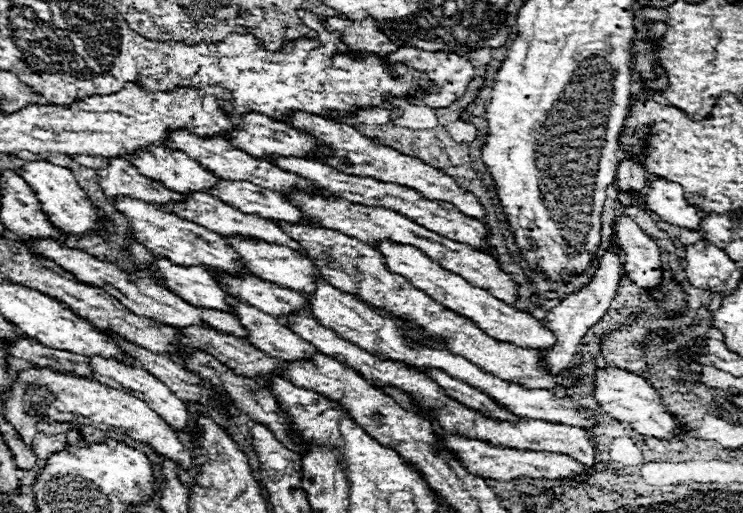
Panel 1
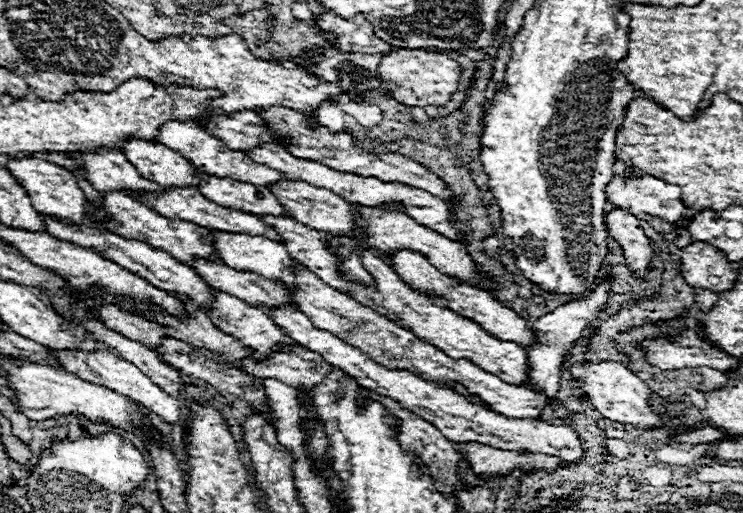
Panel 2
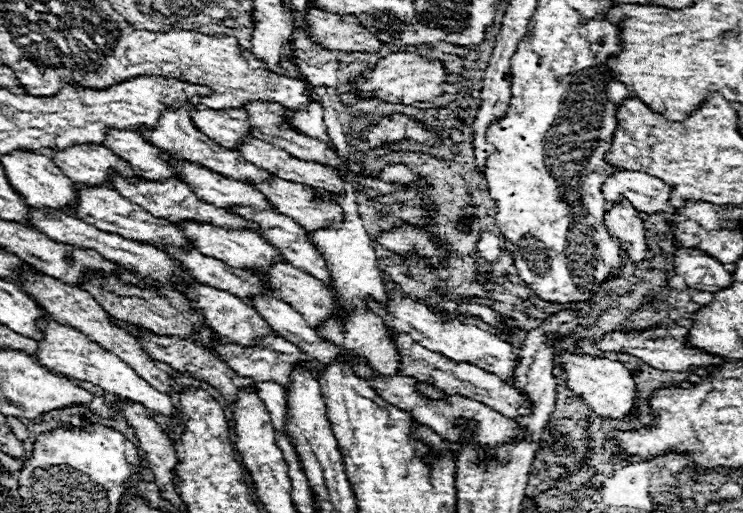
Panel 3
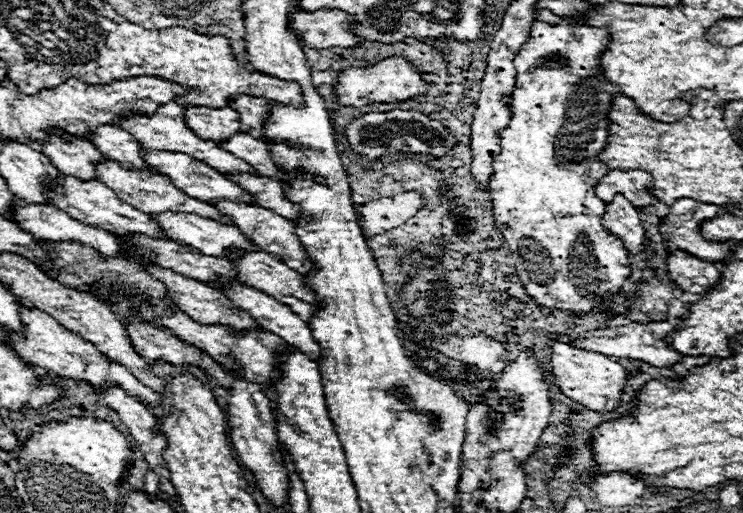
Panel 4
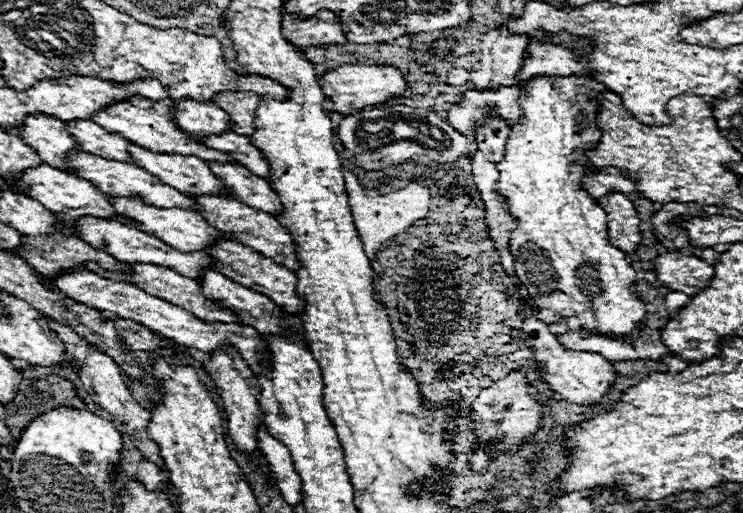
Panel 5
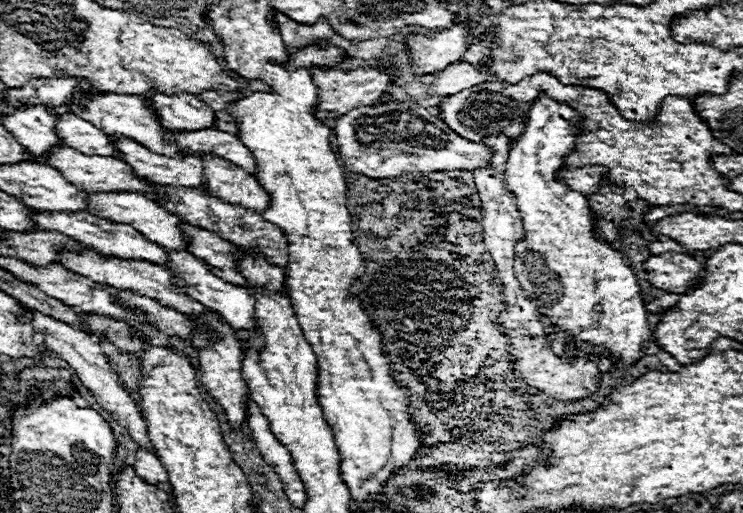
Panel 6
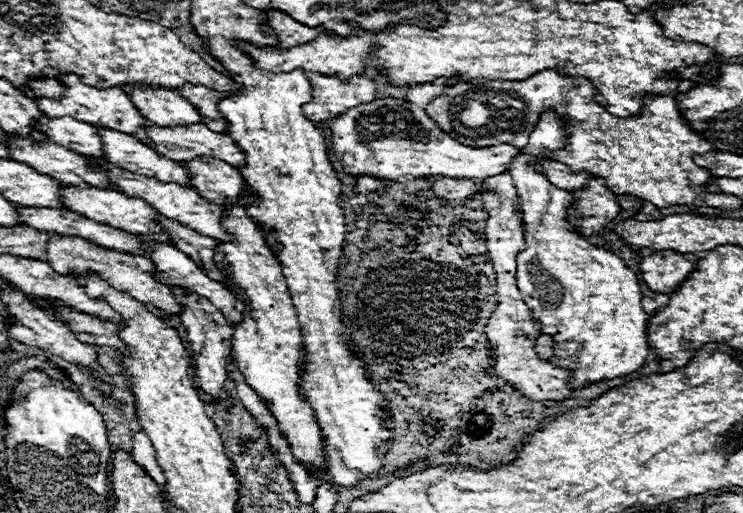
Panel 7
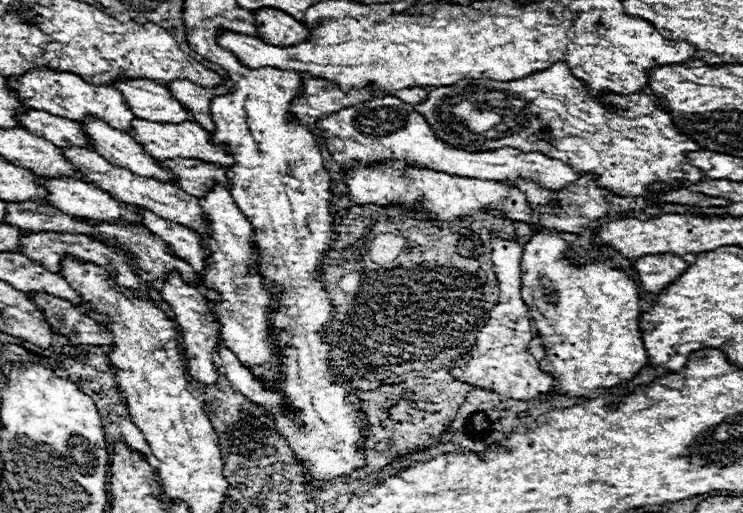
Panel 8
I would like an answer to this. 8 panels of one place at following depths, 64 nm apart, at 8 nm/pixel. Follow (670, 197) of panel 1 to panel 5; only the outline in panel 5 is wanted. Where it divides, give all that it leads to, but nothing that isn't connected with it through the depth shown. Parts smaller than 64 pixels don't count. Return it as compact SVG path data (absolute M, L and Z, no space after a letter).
M612 166L602 168L598 174L586 174L584 186L596 200L608 196L610 192L624 192L628 198L630 196L640 198L636 182L632 182L626 172L620 172L618 168L612 168Z

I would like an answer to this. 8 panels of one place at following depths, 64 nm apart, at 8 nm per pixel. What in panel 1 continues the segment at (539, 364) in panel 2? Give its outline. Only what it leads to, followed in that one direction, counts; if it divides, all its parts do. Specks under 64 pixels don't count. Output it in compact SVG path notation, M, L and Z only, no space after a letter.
M612 234L610 244L604 248L604 254L600 256L598 266L596 266L596 272L592 274L590 282L588 282L584 288L580 288L578 292L568 294L568 296L566 296L558 306L554 306L554 308L548 312L548 316L544 318L544 324L548 324L548 326L554 330L556 340L558 340L556 346L546 352L546 354L548 354L548 362L550 362L550 366L552 366L552 372L560 372L560 370L564 370L564 368L572 362L574 352L576 352L580 340L584 338L584 334L588 332L588 328L592 328L592 326L608 312L610 302L614 300L616 290L618 290L618 284L620 284L620 280L622 280L622 254L620 254L620 252L622 252L622 248L620 248L620 244L614 240L614 234Z

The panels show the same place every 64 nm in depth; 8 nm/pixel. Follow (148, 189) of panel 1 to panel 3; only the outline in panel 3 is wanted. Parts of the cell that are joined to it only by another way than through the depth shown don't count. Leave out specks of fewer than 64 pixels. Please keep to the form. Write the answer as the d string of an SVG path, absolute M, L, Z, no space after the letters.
M80 144L78 148L54 150L54 162L68 178L82 184L108 184L108 172L112 172L112 168L130 180L136 176L120 156L98 144Z

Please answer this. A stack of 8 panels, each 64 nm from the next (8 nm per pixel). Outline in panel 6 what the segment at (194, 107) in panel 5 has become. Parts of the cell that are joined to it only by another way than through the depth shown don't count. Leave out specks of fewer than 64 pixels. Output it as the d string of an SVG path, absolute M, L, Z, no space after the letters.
M146 94L166 128L216 128L216 116L192 94Z

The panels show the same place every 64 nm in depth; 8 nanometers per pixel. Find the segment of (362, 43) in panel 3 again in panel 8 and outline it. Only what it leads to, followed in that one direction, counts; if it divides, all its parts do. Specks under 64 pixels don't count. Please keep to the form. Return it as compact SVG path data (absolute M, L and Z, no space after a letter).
M274 8L256 10L256 26L258 34L264 38L266 44L280 44L280 46L300 44L300 40L308 40L310 36L304 24L300 24L286 12Z

